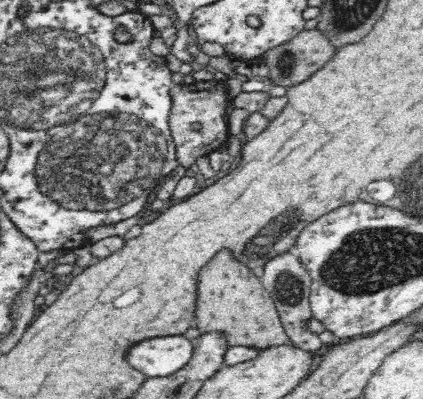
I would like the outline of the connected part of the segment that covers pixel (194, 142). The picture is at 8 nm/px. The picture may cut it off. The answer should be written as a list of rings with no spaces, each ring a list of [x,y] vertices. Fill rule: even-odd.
[[[199,81],[190,85],[173,85],[170,130],[176,145],[176,158],[184,168],[189,168],[202,155],[224,149],[229,135],[229,124],[225,115],[235,109],[234,100],[229,100],[226,81]],[[199,123],[201,129],[195,131],[193,125]]]

